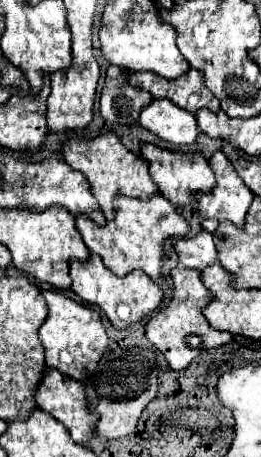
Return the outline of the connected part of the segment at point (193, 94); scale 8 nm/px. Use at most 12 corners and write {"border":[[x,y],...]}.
{"border":[[187,71],[171,83],[155,73],[133,73],[131,87],[169,99],[191,113],[219,111],[203,73]]}

